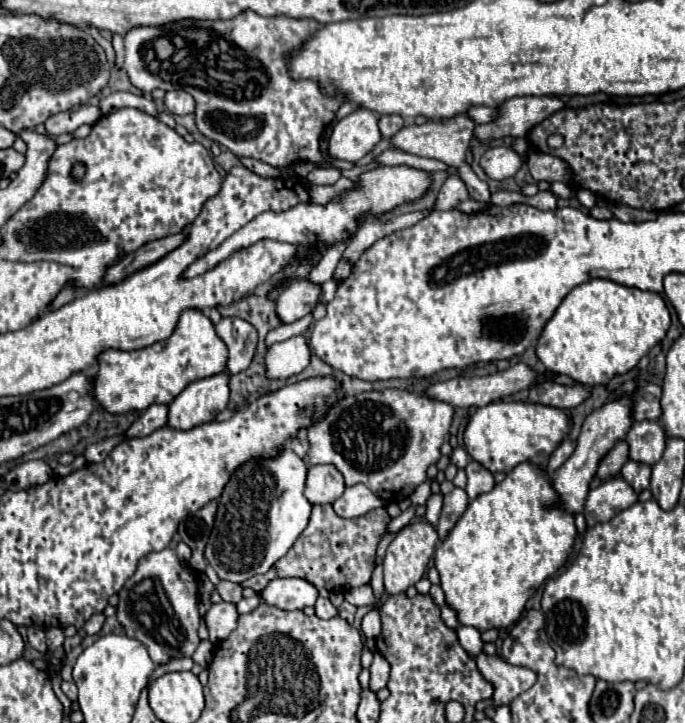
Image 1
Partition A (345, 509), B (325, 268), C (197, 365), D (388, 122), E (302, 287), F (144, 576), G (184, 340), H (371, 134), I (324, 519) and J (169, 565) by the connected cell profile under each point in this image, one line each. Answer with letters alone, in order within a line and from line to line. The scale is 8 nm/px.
A
B
C G
D
E
F J
H
I

